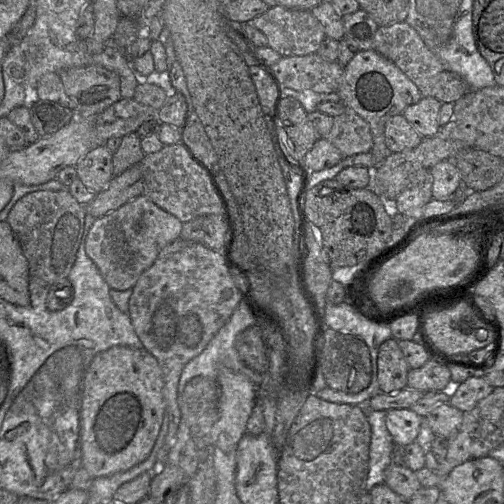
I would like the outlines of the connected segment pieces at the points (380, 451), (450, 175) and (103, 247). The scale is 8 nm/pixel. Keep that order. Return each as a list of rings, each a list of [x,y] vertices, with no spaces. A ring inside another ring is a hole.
[[[384,410],[366,411],[371,428],[368,475],[365,483],[365,490],[368,492],[375,485],[384,483],[385,471],[391,464],[393,441],[385,423],[386,412]]]
[[[443,160],[429,170],[432,175],[433,199],[449,200],[463,186],[460,173],[453,160]]]
[[[141,195],[117,210],[96,218],[86,238],[86,253],[110,289],[132,289],[141,274],[153,265],[159,253],[180,238],[182,225],[174,215]]]

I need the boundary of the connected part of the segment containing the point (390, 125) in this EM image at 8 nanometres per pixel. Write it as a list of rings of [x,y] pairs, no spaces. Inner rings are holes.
[[[402,114],[387,120],[384,135],[389,153],[399,153],[415,148],[423,139]]]

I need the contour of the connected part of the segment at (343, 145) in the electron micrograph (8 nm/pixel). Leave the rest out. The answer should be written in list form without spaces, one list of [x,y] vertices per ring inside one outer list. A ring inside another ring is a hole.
[[[351,109],[333,118],[333,125],[325,137],[344,157],[370,152],[373,138],[368,123]]]

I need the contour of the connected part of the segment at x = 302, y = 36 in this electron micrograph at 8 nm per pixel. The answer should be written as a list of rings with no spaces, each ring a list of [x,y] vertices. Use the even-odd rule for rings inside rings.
[[[275,5],[247,23],[251,23],[260,30],[267,38],[267,46],[282,57],[317,53],[322,41],[326,38],[321,23],[308,9],[288,9]]]

